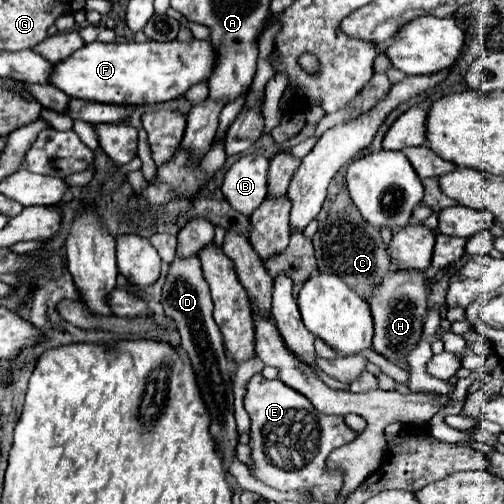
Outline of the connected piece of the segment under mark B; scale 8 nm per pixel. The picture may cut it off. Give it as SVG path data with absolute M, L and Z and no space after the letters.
M258 154L242 156L230 166L224 176L222 194L228 204L244 216L250 216L266 198L268 164L268 158Z

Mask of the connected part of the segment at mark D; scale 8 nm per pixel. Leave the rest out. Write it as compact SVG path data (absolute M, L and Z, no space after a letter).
M180 258L170 264L170 272L166 276L166 284L162 288L162 304L168 318L174 320L180 338L182 338L182 350L188 356L198 388L202 392L202 400L208 408L208 414L212 418L210 434L216 442L218 454L222 456L224 464L230 464L234 458L234 450L238 444L238 430L234 420L234 396L232 396L232 374L234 366L226 358L224 344L222 344L222 332L212 320L212 300L208 292L208 284L202 276L200 260L198 258Z

